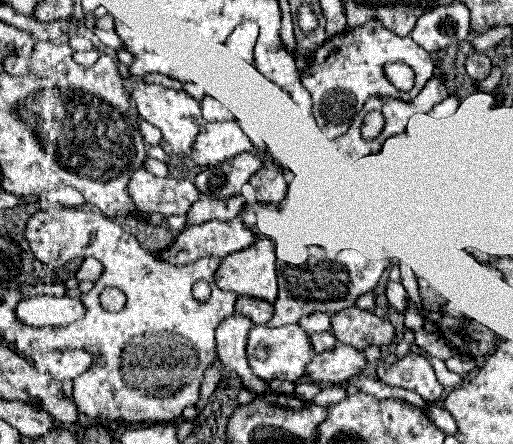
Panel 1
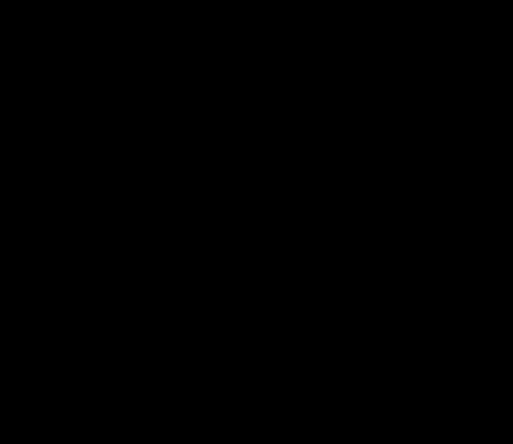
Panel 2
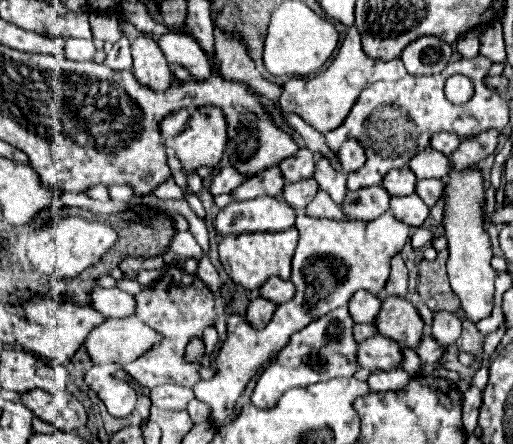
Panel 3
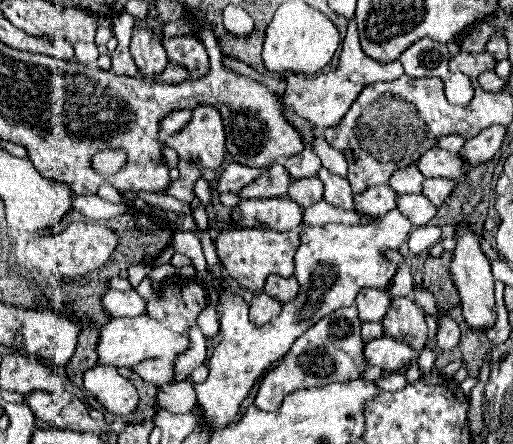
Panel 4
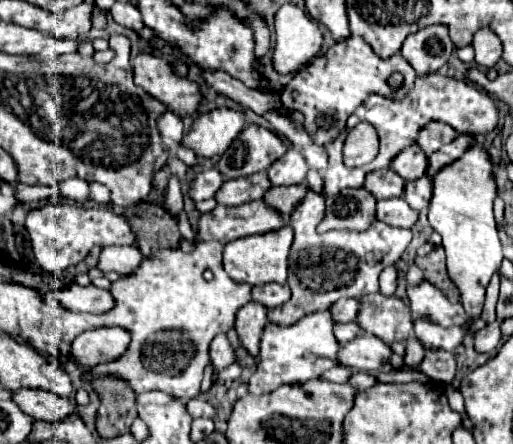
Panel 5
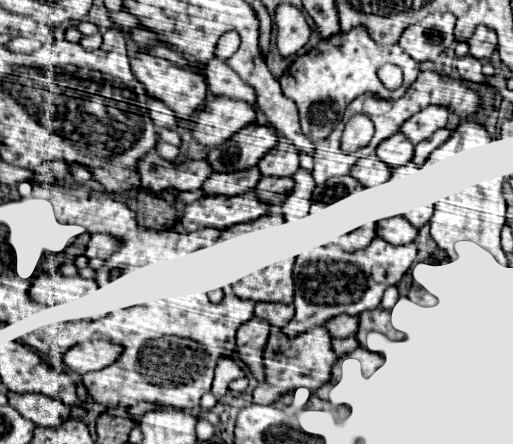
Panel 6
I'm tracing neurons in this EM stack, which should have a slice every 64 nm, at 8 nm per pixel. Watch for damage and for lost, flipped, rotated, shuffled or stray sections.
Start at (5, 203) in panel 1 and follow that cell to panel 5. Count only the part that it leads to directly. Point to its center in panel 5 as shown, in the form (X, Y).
(29, 194)

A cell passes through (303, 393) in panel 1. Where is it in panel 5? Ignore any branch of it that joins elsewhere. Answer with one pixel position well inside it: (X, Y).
(341, 374)

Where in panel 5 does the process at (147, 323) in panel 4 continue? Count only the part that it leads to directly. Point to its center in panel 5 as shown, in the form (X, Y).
(94, 347)

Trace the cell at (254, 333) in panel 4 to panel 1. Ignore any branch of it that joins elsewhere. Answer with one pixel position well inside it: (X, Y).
(312, 279)

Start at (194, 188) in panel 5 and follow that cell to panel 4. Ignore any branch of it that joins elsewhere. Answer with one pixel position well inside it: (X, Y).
(236, 177)

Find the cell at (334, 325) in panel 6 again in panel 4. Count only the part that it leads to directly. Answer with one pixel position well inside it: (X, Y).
(372, 305)

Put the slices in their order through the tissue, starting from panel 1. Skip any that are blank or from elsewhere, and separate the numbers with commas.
1, 6, 5, 3, 4

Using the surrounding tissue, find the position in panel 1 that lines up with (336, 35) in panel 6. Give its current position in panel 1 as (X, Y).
(351, 27)

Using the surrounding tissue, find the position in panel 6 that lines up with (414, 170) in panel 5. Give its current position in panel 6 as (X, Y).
(408, 156)

